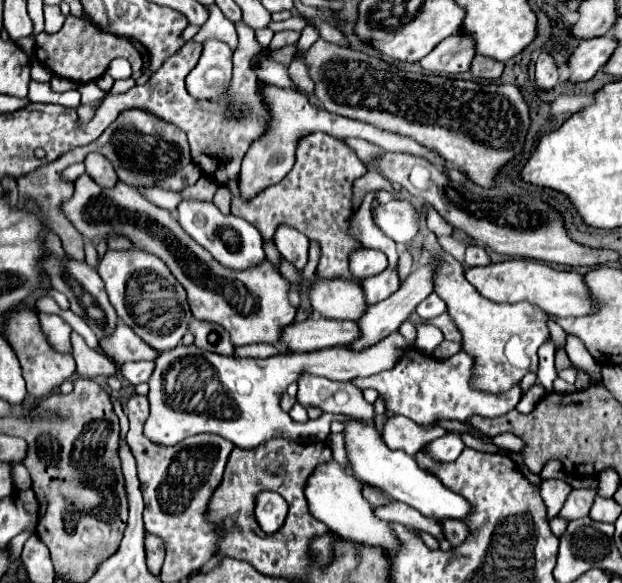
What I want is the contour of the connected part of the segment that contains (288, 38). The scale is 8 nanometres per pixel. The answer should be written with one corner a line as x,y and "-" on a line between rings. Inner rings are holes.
280,31
274,34
272,41
268,47
269,51
278,50
284,46
294,45
300,37
296,31

